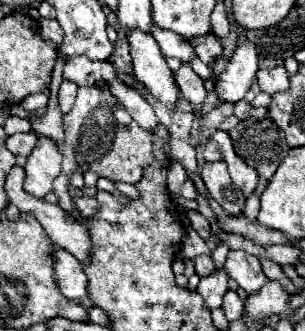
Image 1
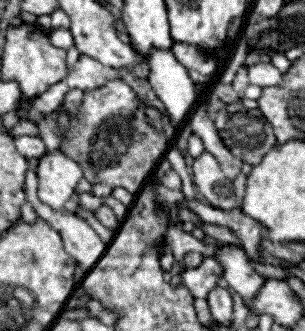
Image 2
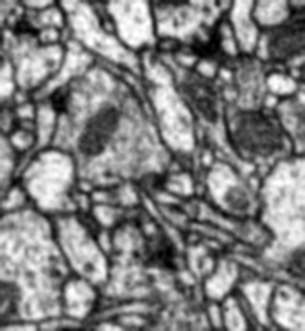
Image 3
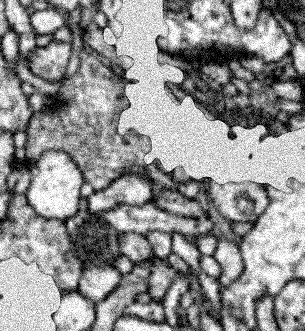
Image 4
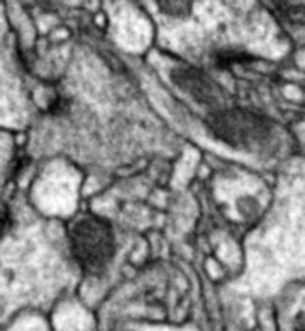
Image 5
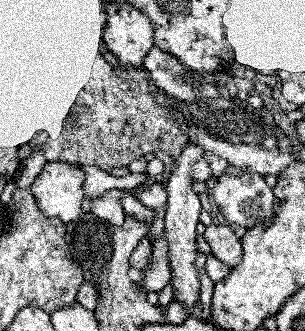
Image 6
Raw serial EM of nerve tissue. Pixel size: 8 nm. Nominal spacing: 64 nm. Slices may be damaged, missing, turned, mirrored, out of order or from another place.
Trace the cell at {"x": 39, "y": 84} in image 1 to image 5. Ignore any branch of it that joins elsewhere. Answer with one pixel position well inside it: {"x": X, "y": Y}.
{"x": 53, "y": 66}

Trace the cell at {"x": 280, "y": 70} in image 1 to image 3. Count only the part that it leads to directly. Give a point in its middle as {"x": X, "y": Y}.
{"x": 280, "y": 84}

